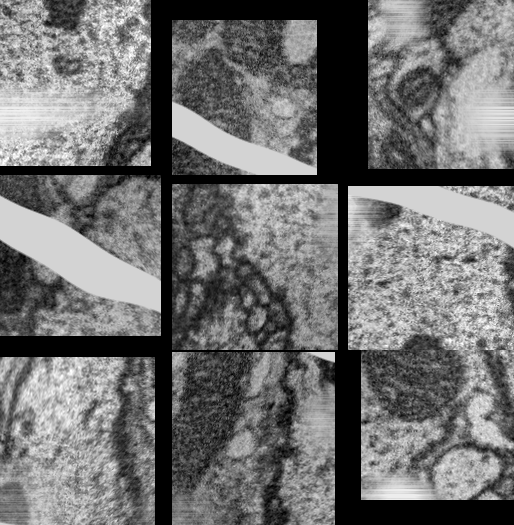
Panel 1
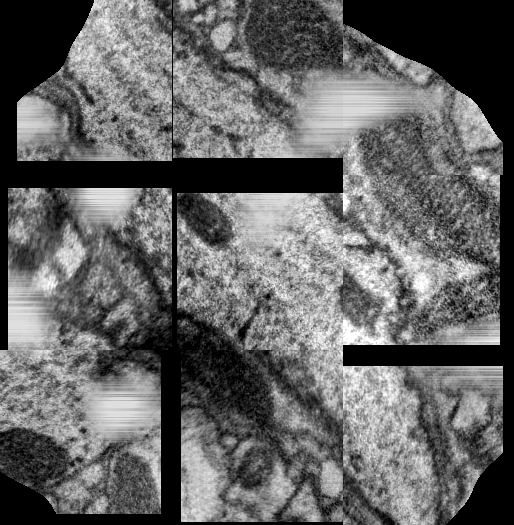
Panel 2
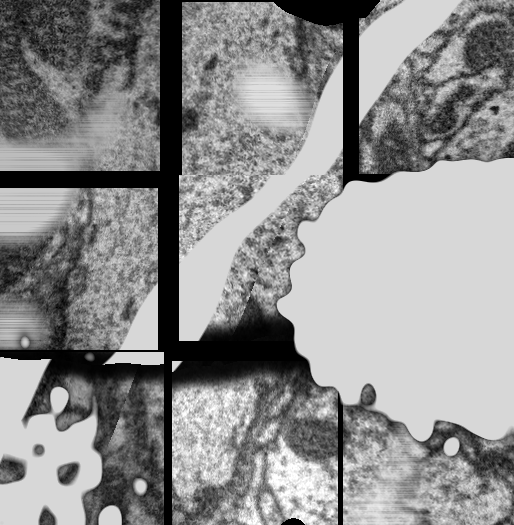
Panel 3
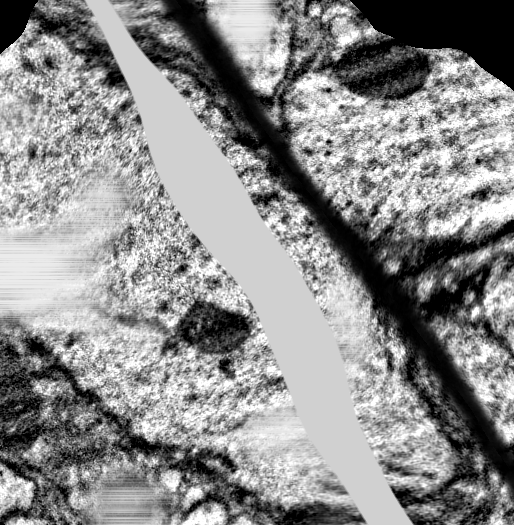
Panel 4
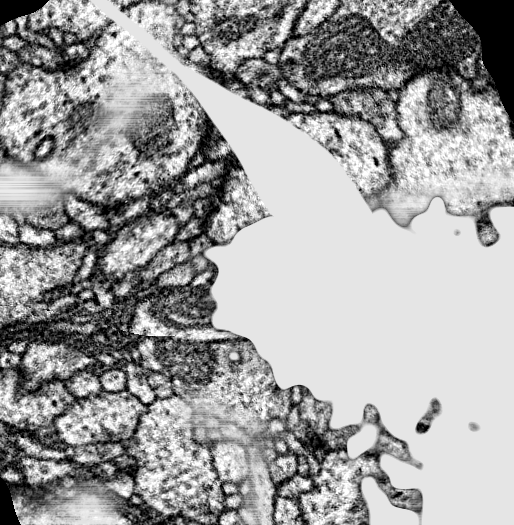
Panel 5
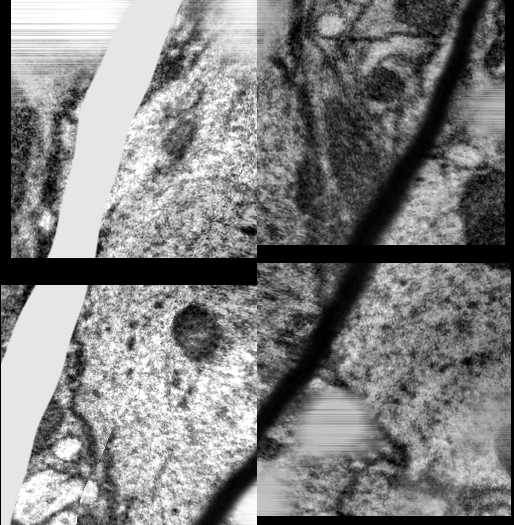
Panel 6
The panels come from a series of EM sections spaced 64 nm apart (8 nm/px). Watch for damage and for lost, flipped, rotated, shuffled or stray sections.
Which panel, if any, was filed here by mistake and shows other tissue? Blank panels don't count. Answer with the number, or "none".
5

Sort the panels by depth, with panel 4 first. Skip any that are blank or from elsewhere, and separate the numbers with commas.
4, 3, 6, 2, 1

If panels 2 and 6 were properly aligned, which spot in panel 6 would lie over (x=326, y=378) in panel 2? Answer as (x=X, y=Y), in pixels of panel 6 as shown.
(x=271, y=85)

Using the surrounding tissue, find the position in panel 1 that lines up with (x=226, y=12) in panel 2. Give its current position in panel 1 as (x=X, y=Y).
(x=466, y=422)

